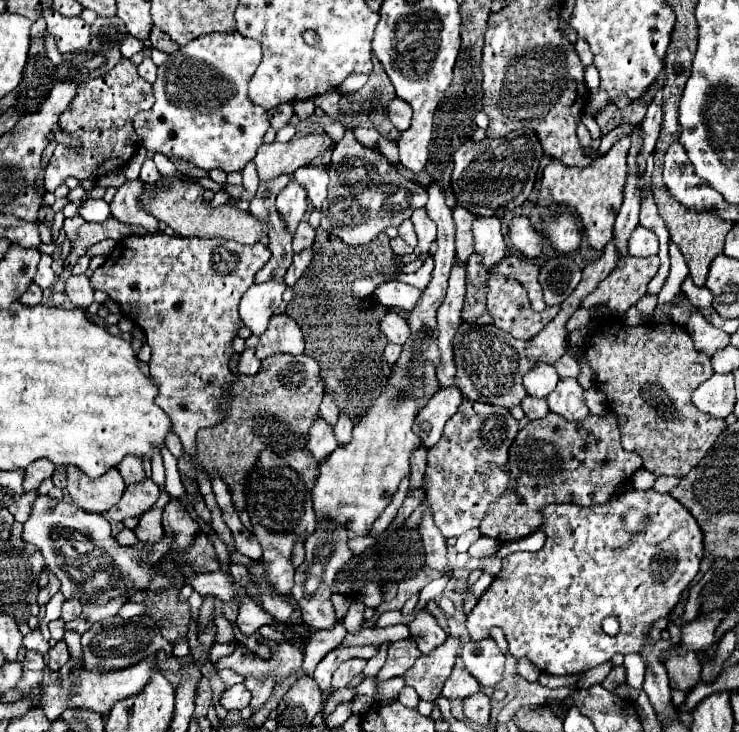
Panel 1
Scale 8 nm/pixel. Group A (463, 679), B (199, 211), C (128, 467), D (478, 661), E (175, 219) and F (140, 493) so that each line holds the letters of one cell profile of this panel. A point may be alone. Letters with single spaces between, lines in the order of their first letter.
A
B E
C
D
F

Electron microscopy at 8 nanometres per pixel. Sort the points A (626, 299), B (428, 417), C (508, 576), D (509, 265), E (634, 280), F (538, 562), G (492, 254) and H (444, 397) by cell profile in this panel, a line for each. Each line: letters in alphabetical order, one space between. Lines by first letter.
A E
B H
C F
D
G

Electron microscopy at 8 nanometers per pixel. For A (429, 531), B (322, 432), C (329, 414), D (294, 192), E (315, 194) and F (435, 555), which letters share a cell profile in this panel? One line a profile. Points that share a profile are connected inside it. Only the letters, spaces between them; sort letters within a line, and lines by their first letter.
A F
B
C
D
E

